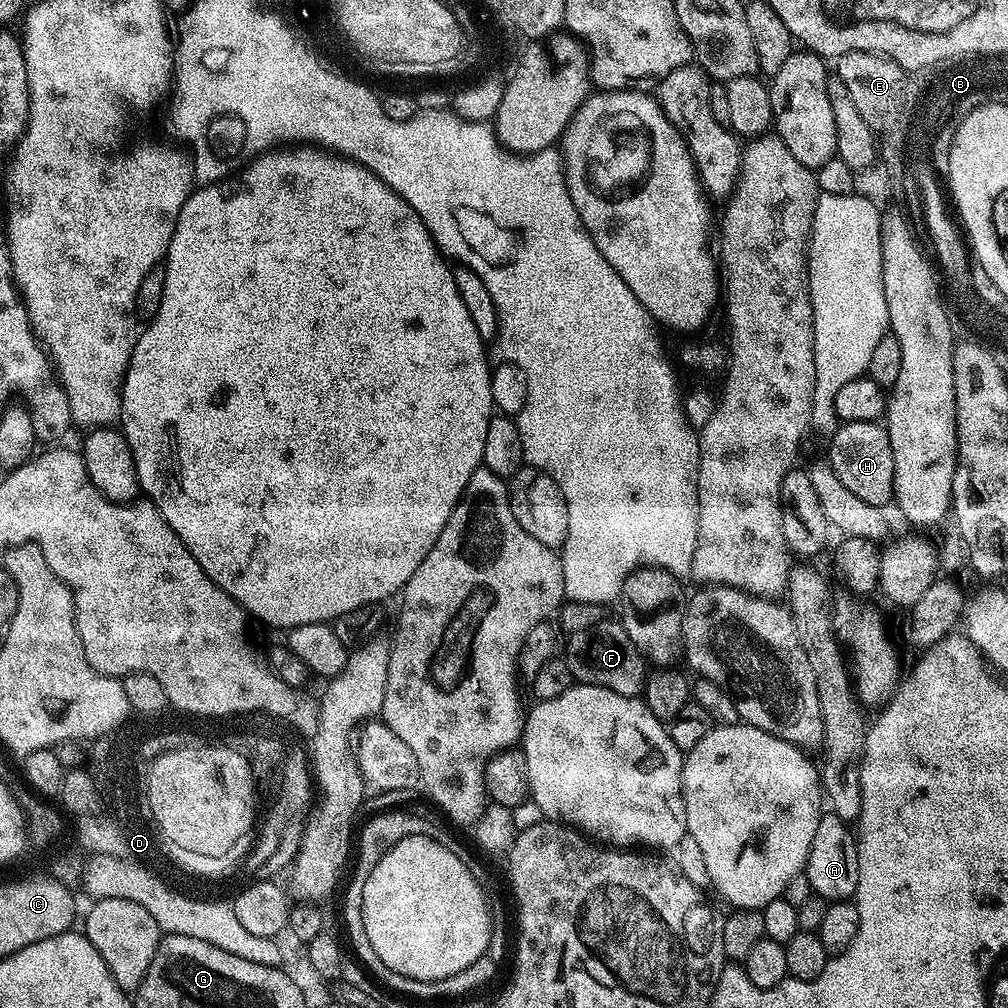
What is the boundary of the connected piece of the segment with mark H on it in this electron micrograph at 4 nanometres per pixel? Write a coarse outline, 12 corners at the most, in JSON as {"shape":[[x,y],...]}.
{"shape":[[841,423],[826,459],[850,493],[887,509],[894,450],[883,423]]}

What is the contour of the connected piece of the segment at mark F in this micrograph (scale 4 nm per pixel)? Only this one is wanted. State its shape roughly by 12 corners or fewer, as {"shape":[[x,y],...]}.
{"shape":[[618,622],[571,633],[573,681],[639,697],[646,661]]}

